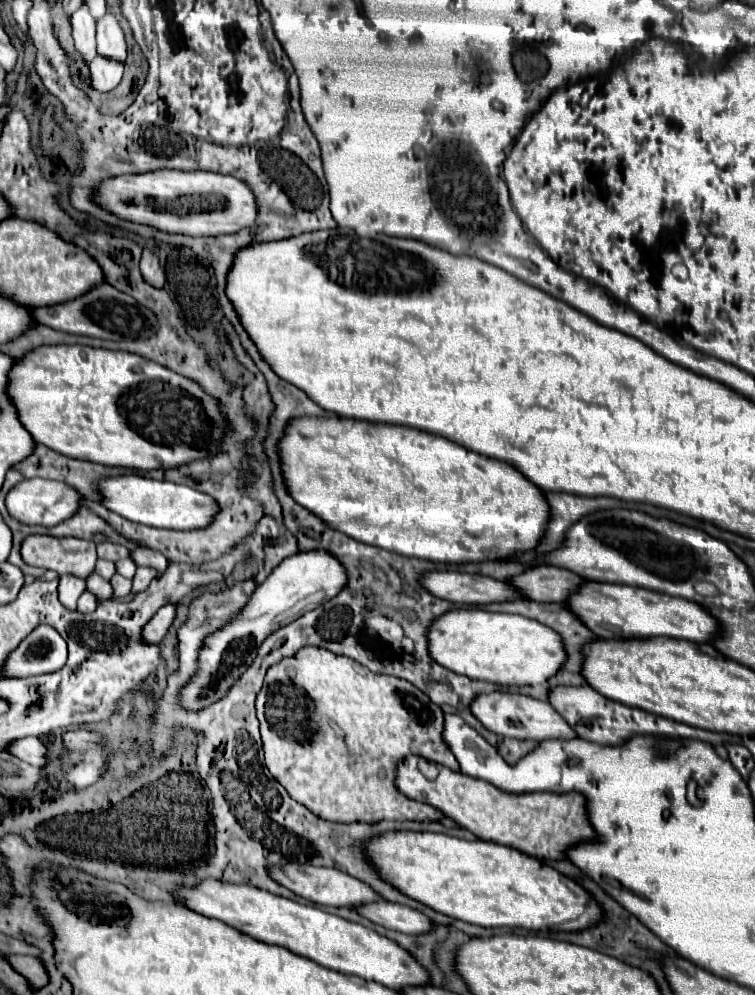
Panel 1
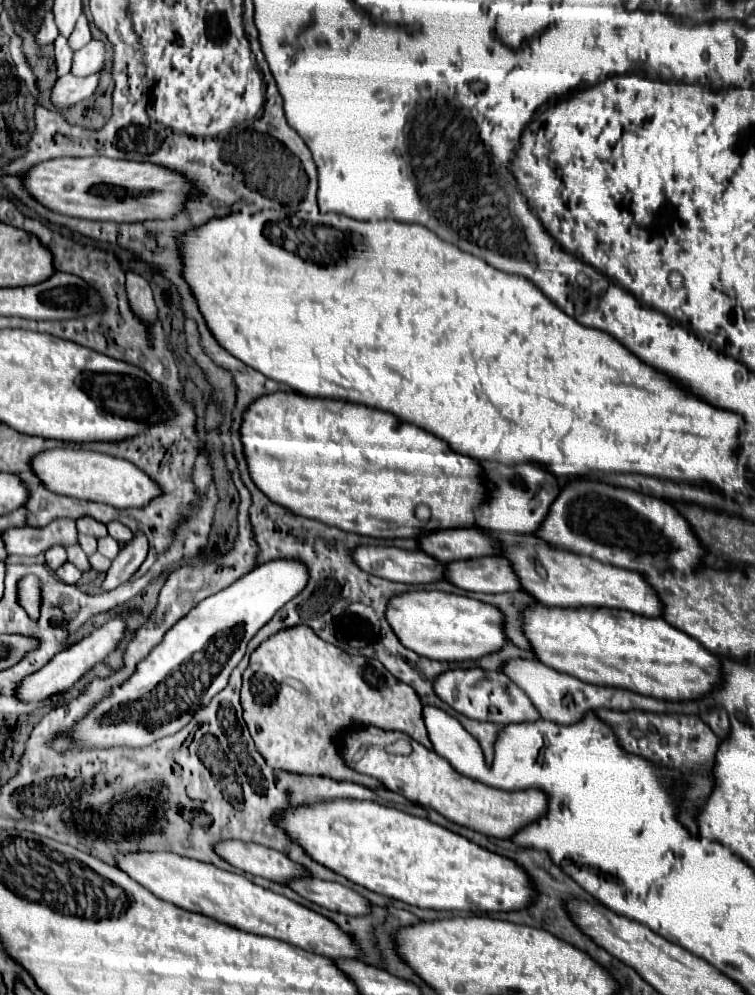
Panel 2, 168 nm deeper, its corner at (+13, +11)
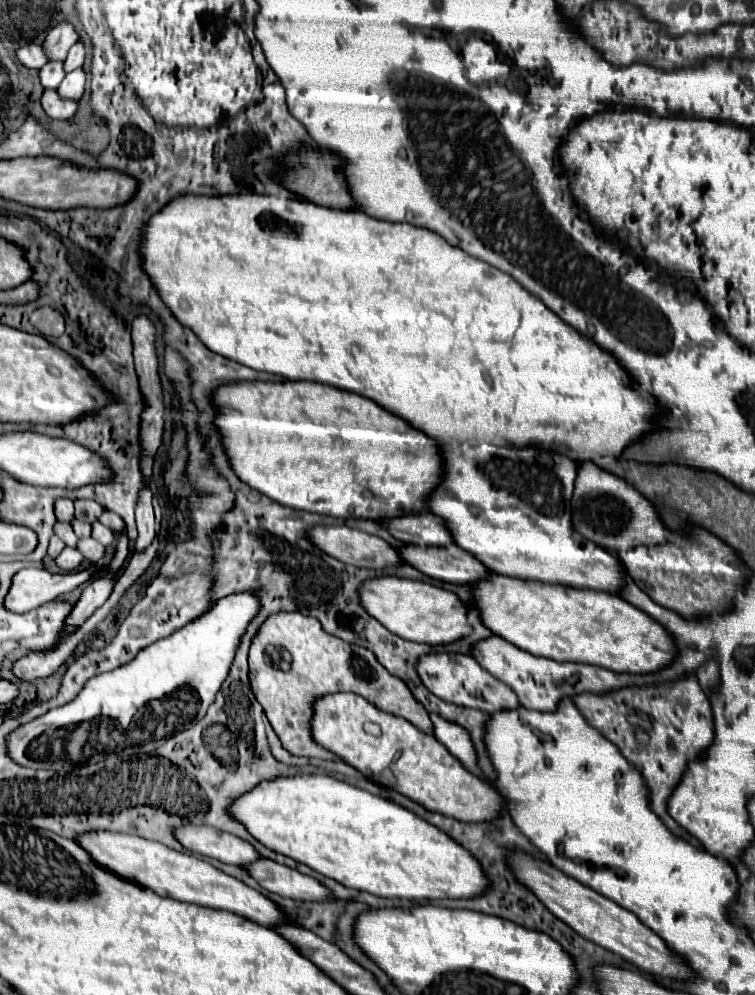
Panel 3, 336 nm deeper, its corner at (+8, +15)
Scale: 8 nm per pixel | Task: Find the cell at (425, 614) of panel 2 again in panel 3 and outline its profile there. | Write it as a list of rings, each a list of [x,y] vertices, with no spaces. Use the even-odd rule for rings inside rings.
[[[376,577],[362,585],[360,589],[362,607],[378,619],[386,629],[396,633],[402,639],[426,645],[448,645],[460,641],[462,637],[472,633],[472,625],[468,621],[466,603],[456,597],[452,591],[434,587],[430,583],[400,579],[400,577]]]

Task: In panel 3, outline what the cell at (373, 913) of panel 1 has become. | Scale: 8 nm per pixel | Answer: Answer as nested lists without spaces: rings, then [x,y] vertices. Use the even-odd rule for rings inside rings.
[[[260,859],[246,867],[252,877],[268,891],[282,897],[292,897],[300,901],[334,901],[332,891],[310,875],[302,875],[296,869],[280,865],[270,859]]]

